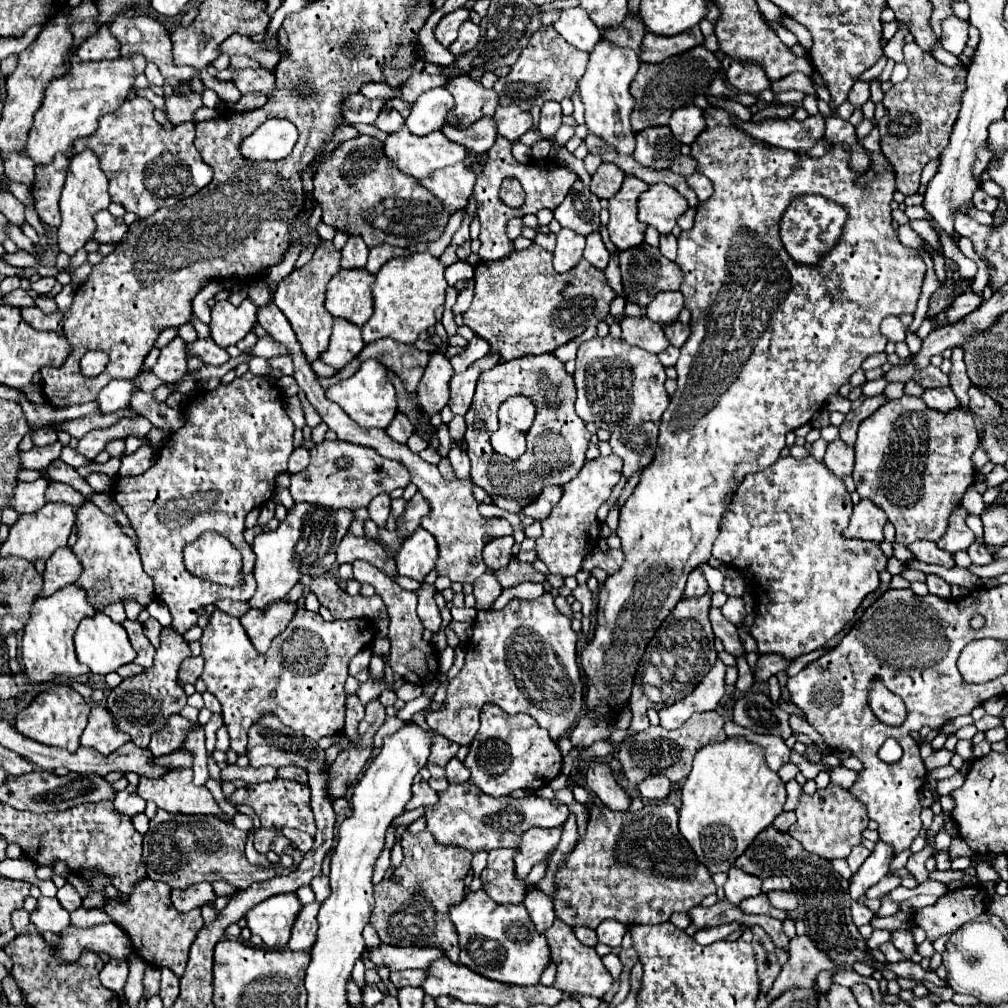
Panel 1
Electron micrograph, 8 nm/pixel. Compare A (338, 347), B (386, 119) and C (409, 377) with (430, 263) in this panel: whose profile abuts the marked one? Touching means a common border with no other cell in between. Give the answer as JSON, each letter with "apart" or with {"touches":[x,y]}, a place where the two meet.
{"A":{"touches":[362,337]},"B":"apart","C":{"touches":[390,338]}}

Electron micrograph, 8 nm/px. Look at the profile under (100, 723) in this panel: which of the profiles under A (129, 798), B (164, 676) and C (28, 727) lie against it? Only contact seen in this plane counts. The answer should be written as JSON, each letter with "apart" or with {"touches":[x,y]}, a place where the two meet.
{"A":"apart","B":{"touches":[116,721]},"C":{"touches":[86,724]}}

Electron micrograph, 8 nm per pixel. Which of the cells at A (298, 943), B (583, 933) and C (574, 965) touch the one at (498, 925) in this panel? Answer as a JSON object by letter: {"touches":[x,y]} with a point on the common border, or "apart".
{"A":"apart","B":"apart","C":{"touches":[547,948]}}

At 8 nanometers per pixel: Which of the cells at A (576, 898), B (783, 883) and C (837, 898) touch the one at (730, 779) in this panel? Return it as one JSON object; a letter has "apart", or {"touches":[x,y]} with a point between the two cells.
{"A":{"touches":[690,844]},"B":"apart","C":{"touches":[750,843]}}

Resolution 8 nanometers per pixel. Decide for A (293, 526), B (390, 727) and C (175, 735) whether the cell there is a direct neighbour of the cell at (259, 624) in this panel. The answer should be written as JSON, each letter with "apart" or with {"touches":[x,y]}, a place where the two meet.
{"A":{"touches":[268,605]},"B":"apart","C":"apart"}

